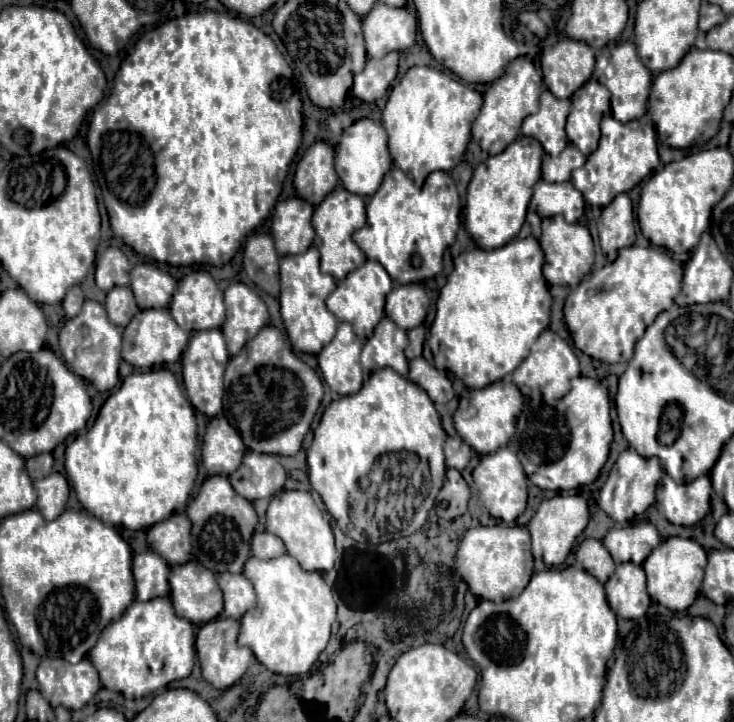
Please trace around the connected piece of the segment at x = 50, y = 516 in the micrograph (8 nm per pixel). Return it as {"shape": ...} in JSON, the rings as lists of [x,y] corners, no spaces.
{"shape":[[[52,472],[50,476],[36,480],[34,490],[38,494],[36,508],[42,512],[42,516],[46,516],[46,520],[54,520],[64,512],[70,488],[60,472]]]}

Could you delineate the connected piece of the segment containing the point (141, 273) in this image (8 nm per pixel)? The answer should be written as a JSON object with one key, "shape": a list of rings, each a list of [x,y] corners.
{"shape":[[[138,264],[130,272],[130,288],[140,308],[168,308],[176,280],[154,264]]]}

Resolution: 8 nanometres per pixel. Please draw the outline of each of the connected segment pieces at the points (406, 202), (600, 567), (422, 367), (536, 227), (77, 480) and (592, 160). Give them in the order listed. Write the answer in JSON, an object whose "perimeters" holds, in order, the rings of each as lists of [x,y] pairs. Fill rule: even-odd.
{"perimeters":[[[[394,166],[384,176],[378,192],[370,196],[370,202],[366,204],[368,228],[354,232],[352,240],[368,260],[380,262],[394,282],[420,282],[442,270],[444,250],[454,242],[460,227],[460,211],[460,196],[449,173],[432,172],[420,190],[400,168]]],[[[586,538],[578,546],[576,566],[586,568],[586,572],[590,572],[600,584],[604,584],[616,568],[616,564],[614,564],[610,552],[606,552],[604,544],[600,540],[592,540],[592,538]]],[[[424,358],[410,360],[408,378],[418,386],[422,386],[432,398],[432,402],[446,403],[455,396],[452,382],[447,375],[428,364]]],[[[528,212],[526,215],[526,222],[524,222],[524,226],[522,226],[522,230],[520,230],[520,238],[526,238],[526,236],[534,236],[536,240],[538,240],[538,236],[540,236],[542,219],[536,216],[534,212]]],[[[160,368],[160,370],[150,370],[150,372],[134,372],[130,376],[126,376],[122,380],[122,386],[104,402],[104,406],[100,408],[100,414],[94,422],[94,426],[84,434],[84,436],[78,436],[68,448],[66,448],[66,478],[70,487],[76,492],[76,498],[80,500],[80,504],[84,506],[84,510],[88,510],[92,516],[98,516],[98,520],[102,520],[104,524],[109,524],[114,527],[124,527],[128,530],[144,530],[150,528],[152,524],[168,518],[170,514],[178,512],[178,510],[184,510],[186,502],[188,502],[188,496],[194,488],[194,480],[196,480],[196,442],[198,442],[198,436],[196,436],[196,418],[194,418],[194,408],[192,404],[188,402],[188,398],[184,396],[176,376],[166,370],[166,368]]],[[[606,116],[600,124],[602,136],[596,152],[586,158],[586,164],[572,172],[572,184],[584,196],[590,206],[606,206],[616,194],[630,192],[638,182],[642,182],[658,164],[658,147],[654,124],[644,124],[642,120],[632,120],[630,124],[618,124],[612,116]]]]}

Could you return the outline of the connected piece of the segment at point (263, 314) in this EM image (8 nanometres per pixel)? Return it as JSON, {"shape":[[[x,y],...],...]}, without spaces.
{"shape":[[[236,282],[224,292],[226,322],[222,332],[230,356],[236,356],[246,340],[254,338],[262,326],[268,324],[268,310],[262,298],[242,282]]]}

